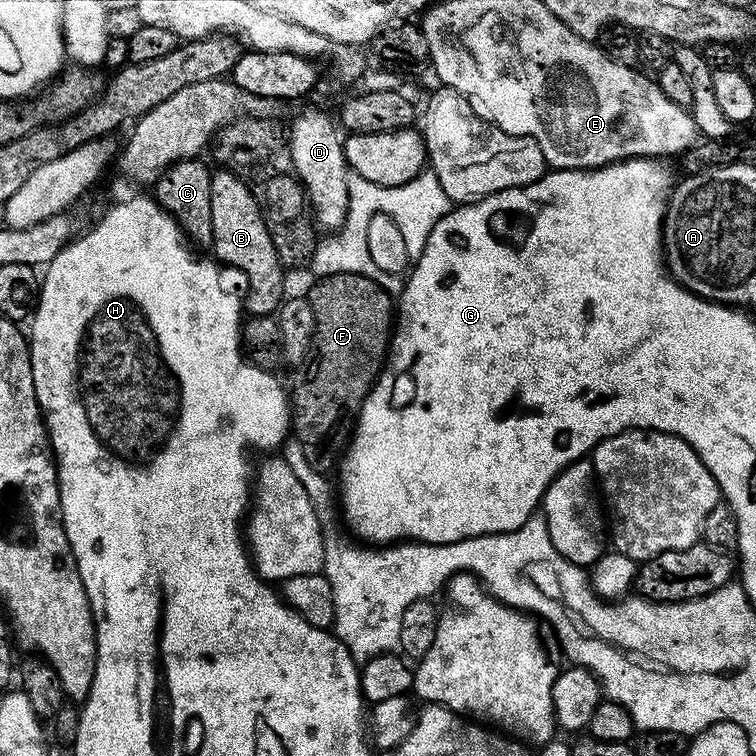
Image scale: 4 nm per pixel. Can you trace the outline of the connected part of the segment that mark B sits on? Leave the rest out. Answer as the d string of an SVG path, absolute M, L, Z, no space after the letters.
M227 170L213 171L210 182L210 222L211 247L216 248L215 259L229 269L237 268L248 275L248 296L246 292L242 300L243 307L247 311L249 308L252 316L273 315L286 296L286 265L280 261L278 250L270 238L270 230L266 226L264 213L260 211L256 195L241 176L235 176Z

